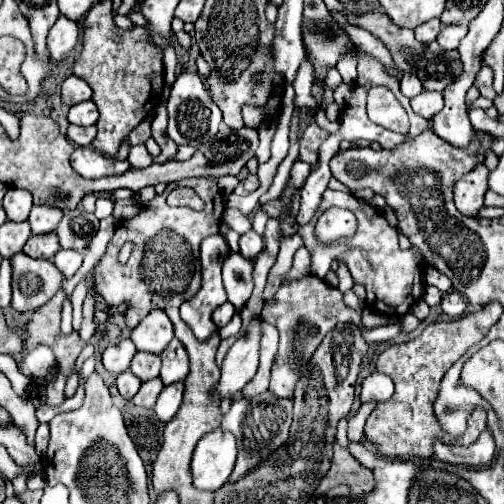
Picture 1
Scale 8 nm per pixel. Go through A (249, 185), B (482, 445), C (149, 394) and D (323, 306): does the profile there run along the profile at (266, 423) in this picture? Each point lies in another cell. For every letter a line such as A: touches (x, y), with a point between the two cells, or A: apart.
A: apart
B: apart
C: apart
D: touches (278, 396)

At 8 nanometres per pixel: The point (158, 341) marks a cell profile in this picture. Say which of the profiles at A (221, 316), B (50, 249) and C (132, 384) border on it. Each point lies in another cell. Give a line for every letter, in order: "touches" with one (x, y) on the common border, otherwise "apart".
A: apart
B: apart
C: apart

